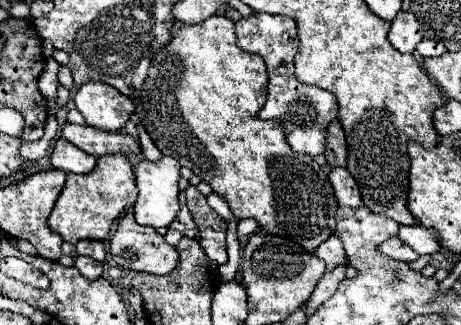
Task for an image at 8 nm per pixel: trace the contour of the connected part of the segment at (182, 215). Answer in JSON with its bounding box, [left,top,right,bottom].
[169,192,199,240]

